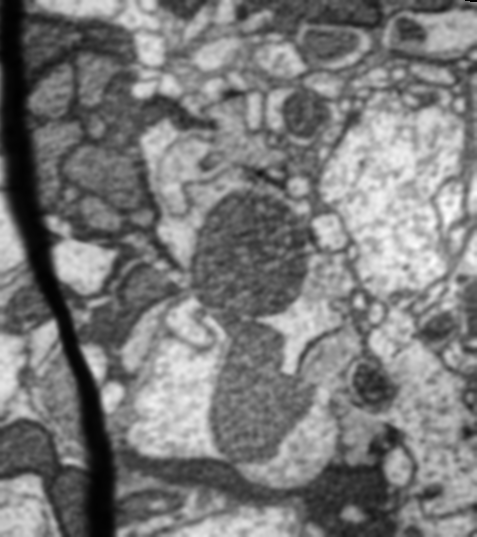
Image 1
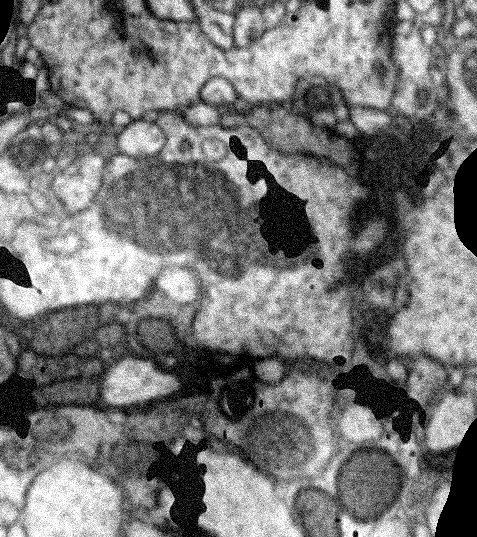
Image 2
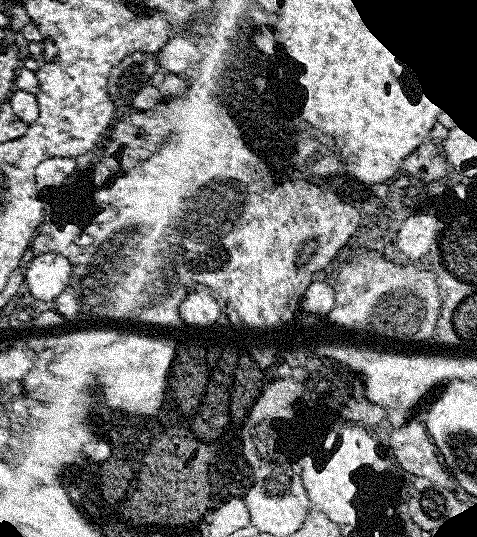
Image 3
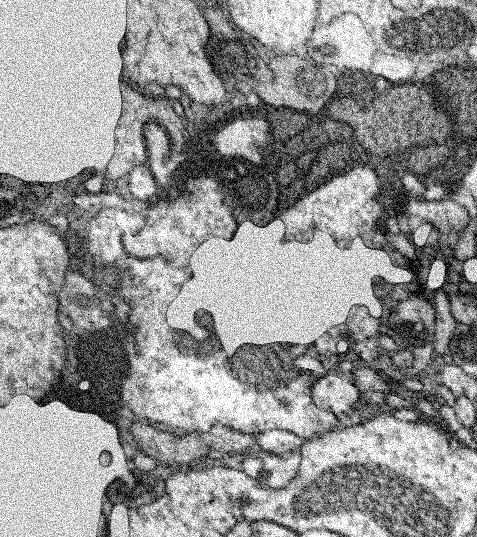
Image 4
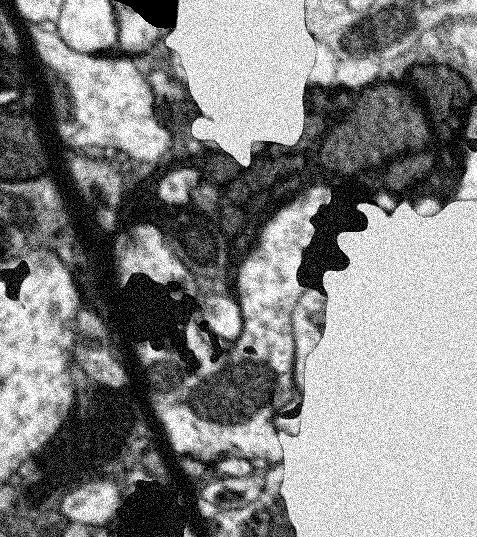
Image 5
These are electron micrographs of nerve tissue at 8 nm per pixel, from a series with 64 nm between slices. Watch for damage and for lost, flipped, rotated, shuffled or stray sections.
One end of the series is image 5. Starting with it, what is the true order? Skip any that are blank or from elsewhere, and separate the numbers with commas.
5, 4, 3, 2, 1

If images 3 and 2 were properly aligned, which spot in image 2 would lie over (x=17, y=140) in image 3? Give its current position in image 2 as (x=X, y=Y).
(x=218, y=46)

